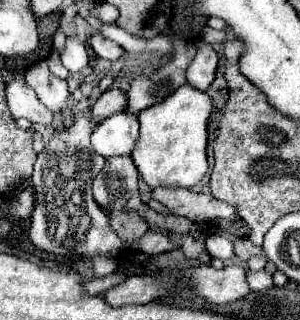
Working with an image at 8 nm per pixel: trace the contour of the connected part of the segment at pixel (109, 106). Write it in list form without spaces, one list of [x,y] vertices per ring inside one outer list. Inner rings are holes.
[[[107,89],[91,107],[91,117],[95,123],[101,123],[103,119],[111,117],[113,113],[127,109],[127,93],[121,89]]]

